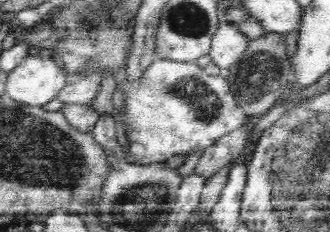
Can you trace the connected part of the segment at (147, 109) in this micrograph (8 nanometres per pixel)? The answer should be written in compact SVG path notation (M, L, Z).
M159 56L139 78L121 82L117 90L123 92L127 104L125 158L131 164L165 163L175 154L193 154L248 122L226 79L207 75L196 60L181 62Z

